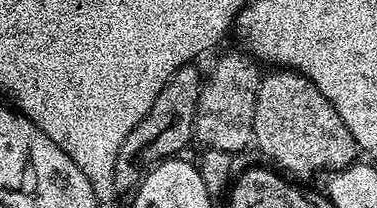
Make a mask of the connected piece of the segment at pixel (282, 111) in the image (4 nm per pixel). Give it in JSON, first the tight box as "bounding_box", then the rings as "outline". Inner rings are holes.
{"bounding_box":[253,71,359,178],"outline":[[[269,71],[262,76],[255,103],[253,139],[263,156],[270,157],[278,170],[294,178],[345,169],[359,157],[355,139],[347,131],[347,123],[339,119],[339,111],[323,99],[323,91],[311,79],[292,71]]]}

